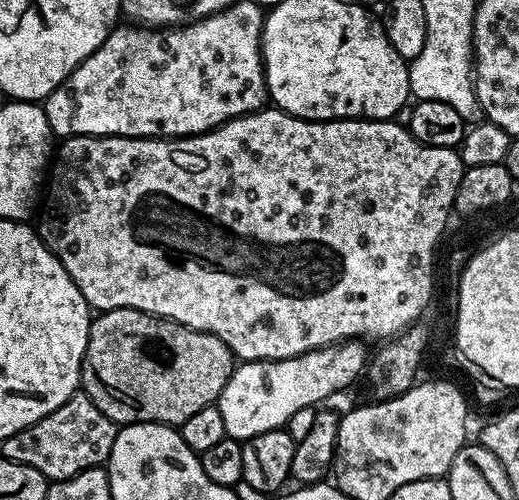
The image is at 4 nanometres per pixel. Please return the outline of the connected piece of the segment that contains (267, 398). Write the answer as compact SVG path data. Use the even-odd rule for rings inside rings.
M362 339L345 340L341 344L331 344L327 348L309 350L305 354L284 360L242 361L231 373L229 382L225 382L225 390L221 390L217 401L228 437L238 442L252 440L257 434L265 434L265 430L277 430L286 426L289 418L297 414L297 410L322 405L319 404L322 400L329 399L334 392L349 387L358 376L364 375L369 363L369 351L367 352L366 346L368 347Z

